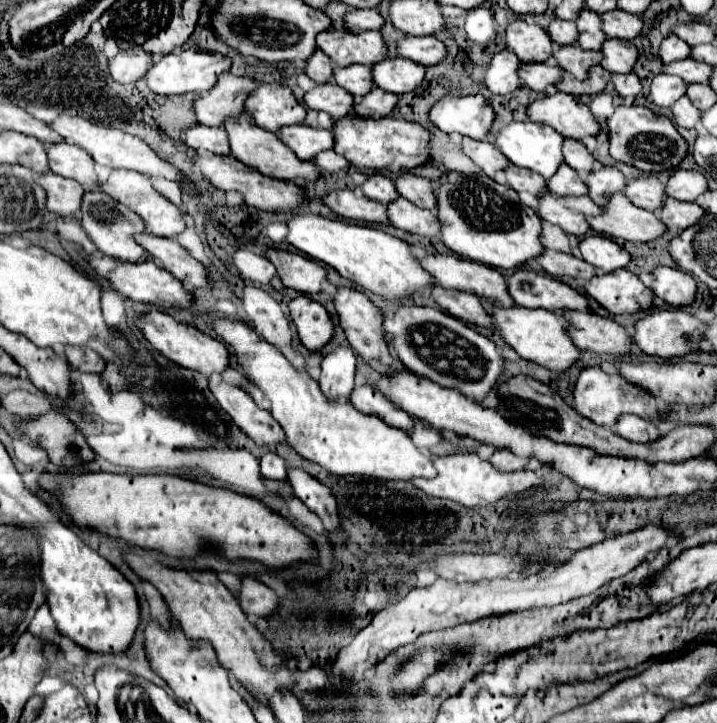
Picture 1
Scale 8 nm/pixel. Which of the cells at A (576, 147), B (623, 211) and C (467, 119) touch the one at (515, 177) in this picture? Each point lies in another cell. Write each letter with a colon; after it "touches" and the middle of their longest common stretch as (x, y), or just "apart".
A: apart
B: apart
C: apart

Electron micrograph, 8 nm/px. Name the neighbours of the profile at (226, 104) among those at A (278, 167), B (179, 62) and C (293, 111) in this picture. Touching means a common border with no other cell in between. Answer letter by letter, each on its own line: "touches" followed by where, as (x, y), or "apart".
A: touches (233, 119)
B: touches (214, 85)
C: touches (248, 95)

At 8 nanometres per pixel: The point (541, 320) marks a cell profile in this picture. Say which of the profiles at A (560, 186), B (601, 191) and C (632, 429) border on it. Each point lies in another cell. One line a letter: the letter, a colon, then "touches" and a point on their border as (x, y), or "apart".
A: apart
B: apart
C: apart

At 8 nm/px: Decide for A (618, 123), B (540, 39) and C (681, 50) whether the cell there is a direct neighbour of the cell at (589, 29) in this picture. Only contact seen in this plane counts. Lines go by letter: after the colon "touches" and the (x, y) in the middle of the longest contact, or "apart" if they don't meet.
A: apart
B: apart
C: apart

